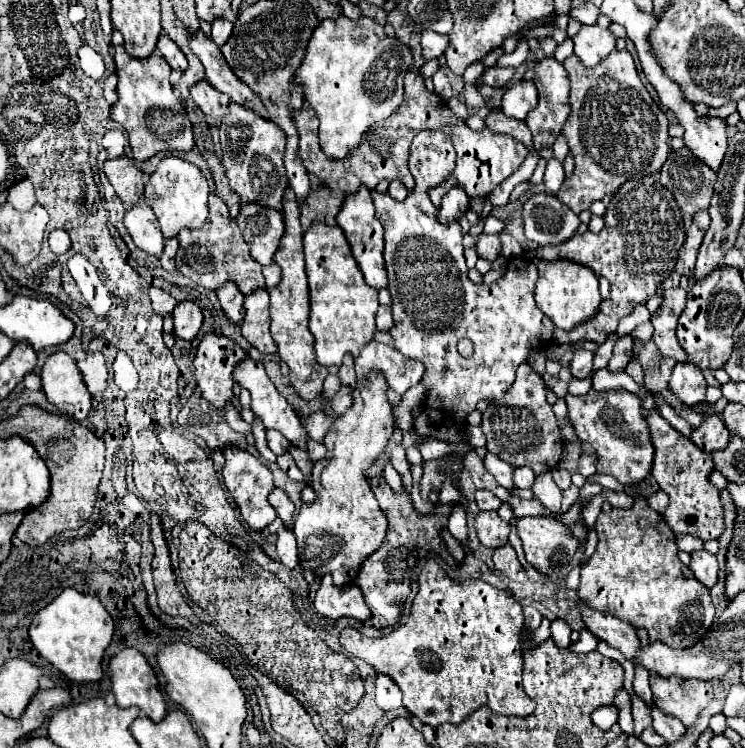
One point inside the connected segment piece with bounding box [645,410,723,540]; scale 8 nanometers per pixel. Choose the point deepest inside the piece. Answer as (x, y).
(681, 469)

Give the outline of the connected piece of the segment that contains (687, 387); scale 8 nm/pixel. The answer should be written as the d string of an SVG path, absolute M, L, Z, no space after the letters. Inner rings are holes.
M691 362L675 364L669 380L669 390L673 396L677 396L677 400L681 400L687 406L699 404L705 400L705 388L707 382L703 378L701 368L697 368Z

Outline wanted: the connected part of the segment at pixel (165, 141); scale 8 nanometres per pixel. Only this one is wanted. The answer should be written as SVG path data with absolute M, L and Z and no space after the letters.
M113 30L111 36L113 58L117 66L117 94L119 100L111 106L111 120L121 124L127 132L133 158L147 160L161 150L185 150L193 148L191 124L185 122L183 102L173 96L169 82L169 64L159 56L151 54L149 58L131 58L123 48L123 36L119 30Z

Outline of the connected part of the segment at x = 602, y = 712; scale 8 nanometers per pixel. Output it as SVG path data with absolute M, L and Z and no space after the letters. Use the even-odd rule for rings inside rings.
M601 706L601 708L597 708L595 712L593 712L593 724L599 728L599 730L603 730L603 732L609 732L609 728L617 722L617 718L619 718L619 710L617 708L613 708L613 706Z

